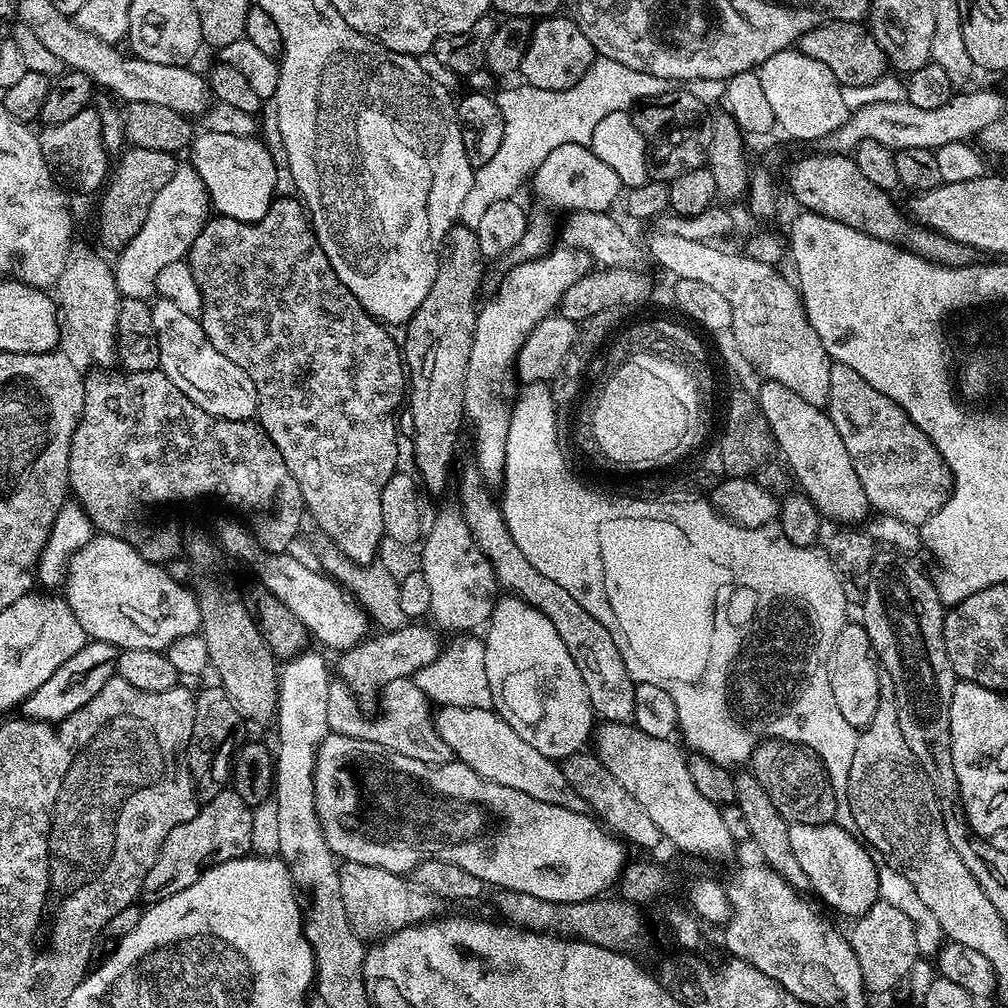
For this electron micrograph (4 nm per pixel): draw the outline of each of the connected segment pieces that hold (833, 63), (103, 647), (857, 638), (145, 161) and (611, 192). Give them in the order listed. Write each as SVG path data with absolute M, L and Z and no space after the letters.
M831 20L829 24L820 24L800 37L798 48L810 58L818 58L818 62L822 62L828 68L829 77L835 83L837 80L848 88L864 88L867 84L874 83L883 74L884 68L889 67L882 46L860 22Z
M89 639L82 650L78 650L78 654L66 658L66 662L62 662L62 666L58 666L58 670L54 670L54 674L50 674L50 678L46 678L46 682L42 682L38 690L34 690L34 694L24 699L23 715L29 720L59 725L70 714L82 710L82 706L86 706L86 702L90 702L90 698L94 698L94 694L98 694L98 690L102 690L106 682L117 675L117 659L118 650L113 644Z
M845 623L830 650L828 677L830 690L834 690L834 702L838 702L838 710L842 713L842 718L846 718L850 726L862 730L874 718L874 710L878 710L882 669L873 653L872 643L863 623L852 623Z
M128 146L119 153L118 159L120 161L114 164L99 193L99 196L101 195L100 240L106 247L113 250L124 248L136 237L138 230L146 222L148 211L158 190L162 190L162 186L170 182L178 167L178 160L175 160L177 157L173 153L162 150Z
M567 144L558 146L558 150L550 150L546 158L530 177L530 188L537 192L552 208L561 208L561 213L594 210L607 212L616 199L622 196L622 185L618 174L594 154L587 144Z

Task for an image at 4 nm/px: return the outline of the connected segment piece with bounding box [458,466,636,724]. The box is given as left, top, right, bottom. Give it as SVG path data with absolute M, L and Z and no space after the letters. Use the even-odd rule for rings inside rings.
M468 466L460 472L460 504L458 511L463 516L478 550L489 563L496 575L496 583L505 593L525 600L554 624L558 638L566 642L566 650L570 650L570 658L574 658L574 666L578 666L578 674L582 674L582 682L586 682L586 690L590 694L593 713L601 721L614 724L627 724L632 719L634 710L634 690L636 684L626 670L624 660L620 656L618 646L614 642L609 625L599 620L599 615L582 610L562 586L558 586L550 578L538 574L530 562L518 550L514 538L504 521L504 513L499 503L490 493L489 485L481 477L474 466Z

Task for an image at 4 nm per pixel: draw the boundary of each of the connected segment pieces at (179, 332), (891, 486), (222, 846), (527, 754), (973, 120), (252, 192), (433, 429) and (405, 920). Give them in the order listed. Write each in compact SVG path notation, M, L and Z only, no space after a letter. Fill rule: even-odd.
M157 299L152 304L152 316L153 330L156 334L158 354L160 355L159 371L164 372L166 378L170 378L170 382L174 382L174 386L178 386L178 390L182 390L182 394L186 394L186 398L190 398L190 402L194 402L202 410L206 410L206 414L227 420L252 420L257 415L258 397L254 382L250 382L250 378L245 372L238 366L234 366L234 362L230 362L230 358L226 358L226 354L218 354L218 350L214 350L210 338L206 338L197 317L178 310L178 306L174 306L174 302L162 299Z
M833 363L826 411L838 434L842 434L842 442L846 442L846 450L850 450L850 462L854 462L854 470L858 474L858 482L862 482L868 503L877 513L922 526L944 505L948 493L952 491L952 473L938 454L934 442L930 442L928 435L918 430L914 422L910 422L910 418L893 400L886 398L886 394L878 394L878 390L874 390L870 382L850 370L850 366Z
M226 786L213 800L201 803L190 822L182 822L182 826L174 826L174 830L166 834L166 842L162 842L162 850L158 850L158 862L150 866L150 874L144 879L143 899L155 902L170 894L178 894L178 890L194 886L208 868L251 852L252 808Z
M443 705L435 711L432 726L435 735L437 732L441 740L457 755L455 757L459 763L470 766L488 781L522 790L540 802L550 802L575 813L591 813L589 803L566 781L563 767L523 741L493 709Z
M980 88L977 92L957 91L944 106L936 110L922 110L906 98L900 100L872 100L864 104L852 117L845 119L840 127L827 137L826 144L833 152L855 153L863 140L882 142L882 146L897 148L931 148L933 150L946 146L946 142L968 142L979 137L980 131L990 122L1005 115L1004 96L1000 92L991 92Z
M211 130L197 135L190 145L190 163L195 168L198 178L202 178L204 189L208 192L208 203L219 215L234 218L243 224L258 222L272 204L276 192L276 164L272 156L259 144L259 139L238 134L218 134Z
M451 228L446 251L438 262L438 274L434 274L434 286L430 286L430 294L426 294L422 306L418 306L403 329L402 359L406 369L406 408L408 404L408 420L412 423L412 460L423 491L442 491L448 478L444 451L456 423L462 420L466 366L470 362L478 311L476 294L484 276L485 260L473 229Z
M358 862L341 863L339 870L342 902L359 940L375 942L403 928L425 923L441 911L441 897L431 887L423 888L418 881L408 880L412 878L407 875Z

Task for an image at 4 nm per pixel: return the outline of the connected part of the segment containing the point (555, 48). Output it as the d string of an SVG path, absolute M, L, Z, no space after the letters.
M557 14L539 21L531 29L518 72L524 75L523 83L527 87L566 90L584 77L595 59L597 55L590 38L586 38L586 34L582 34L582 30L578 30L576 23L567 15Z

